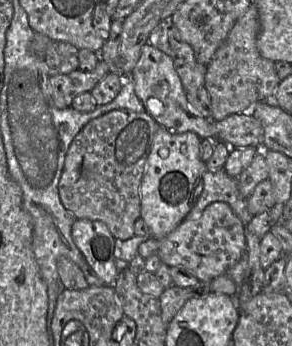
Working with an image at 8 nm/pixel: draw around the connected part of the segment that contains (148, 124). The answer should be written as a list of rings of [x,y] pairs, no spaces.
[[[116,109],[89,121],[73,139],[65,157],[58,190],[61,202],[76,219],[103,222],[114,238],[135,236],[134,226],[141,217],[140,187],[159,123],[148,113]]]

